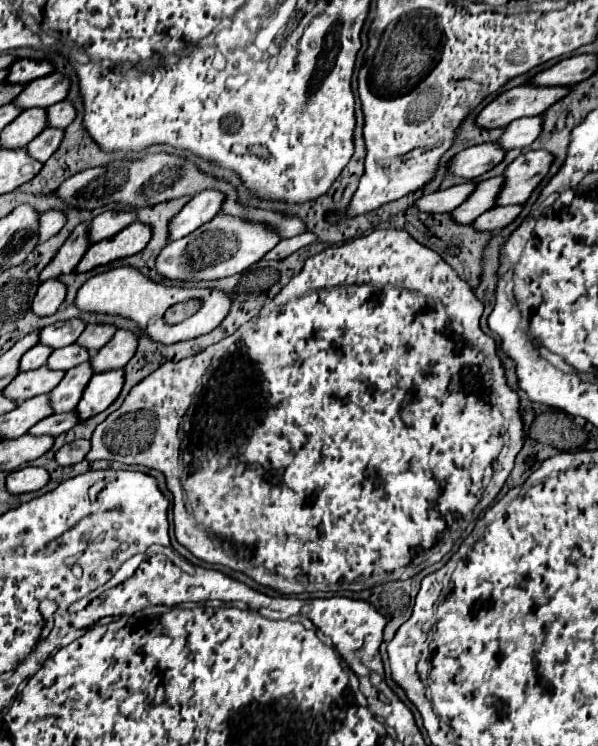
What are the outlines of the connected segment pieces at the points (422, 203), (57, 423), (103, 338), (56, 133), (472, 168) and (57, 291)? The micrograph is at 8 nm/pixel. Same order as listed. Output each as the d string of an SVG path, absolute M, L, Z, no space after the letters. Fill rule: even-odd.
M468 181L464 185L454 185L446 191L436 191L432 195L418 199L416 207L424 209L424 211L454 211L474 193L476 185L478 185L478 181Z
M66 411L66 413L54 413L50 417L46 417L46 421L38 421L30 433L32 435L62 435L66 431L70 431L74 425L80 423L80 417L76 411Z
M94 323L94 325L88 325L84 329L84 333L78 337L76 343L84 345L90 353L96 353L112 339L114 333L116 333L116 325L98 325L98 323Z
M48 127L48 129L44 129L44 133L40 133L40 137L32 139L26 149L28 149L28 153L32 153L32 157L46 163L52 157L52 153L60 147L62 137L64 137L64 129Z
M482 143L464 149L456 155L456 159L450 165L452 175L460 175L466 179L478 179L498 163L502 163L506 157L506 149L502 149L498 143Z
M48 279L40 285L38 289L38 295L32 303L32 309L36 315L52 315L58 311L58 307L62 305L66 297L66 285L58 279Z

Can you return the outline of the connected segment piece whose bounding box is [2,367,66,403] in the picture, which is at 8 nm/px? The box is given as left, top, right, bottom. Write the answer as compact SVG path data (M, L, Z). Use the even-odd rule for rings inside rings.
M40 367L34 371L24 371L20 373L2 393L6 397L12 397L12 401L26 401L30 397L50 393L64 377L66 371L52 371L48 367Z

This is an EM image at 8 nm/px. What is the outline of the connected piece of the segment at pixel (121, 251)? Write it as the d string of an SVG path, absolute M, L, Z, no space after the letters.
M134 221L132 225L122 229L112 239L92 243L92 247L88 249L88 253L84 255L84 261L80 261L76 271L84 273L84 271L90 271L98 265L106 265L110 261L134 255L148 245L150 237L152 237L150 225L146 225L142 221Z

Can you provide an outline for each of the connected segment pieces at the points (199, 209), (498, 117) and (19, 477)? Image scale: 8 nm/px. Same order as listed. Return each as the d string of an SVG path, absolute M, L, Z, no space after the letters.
M208 189L194 195L192 201L170 221L170 241L182 239L194 229L212 221L220 213L224 199L226 195L216 189Z
M522 85L514 87L502 95L498 95L478 117L480 127L494 129L506 127L510 121L520 117L542 115L548 107L564 99L572 91L572 87L536 87L536 85Z
M24 467L8 475L10 493L32 493L40 491L50 481L50 475L44 467Z

